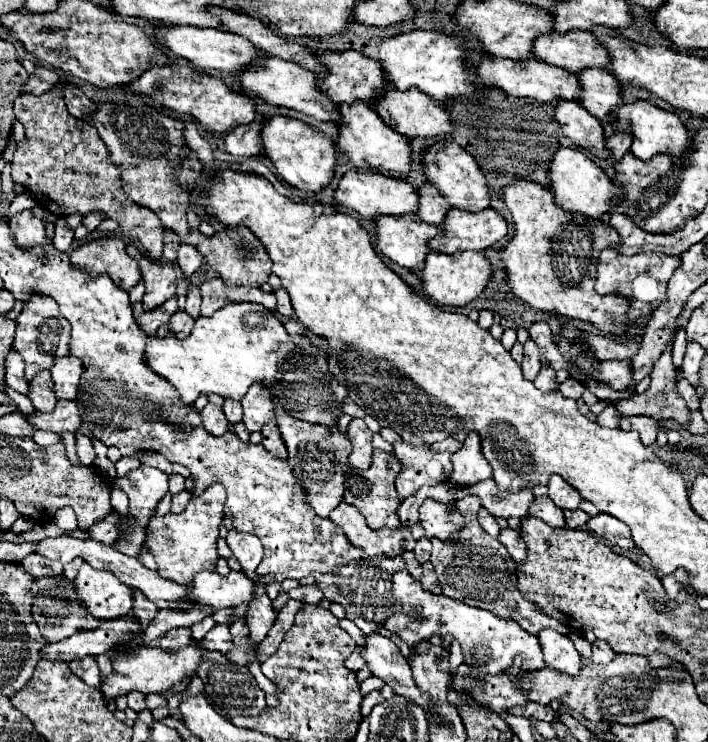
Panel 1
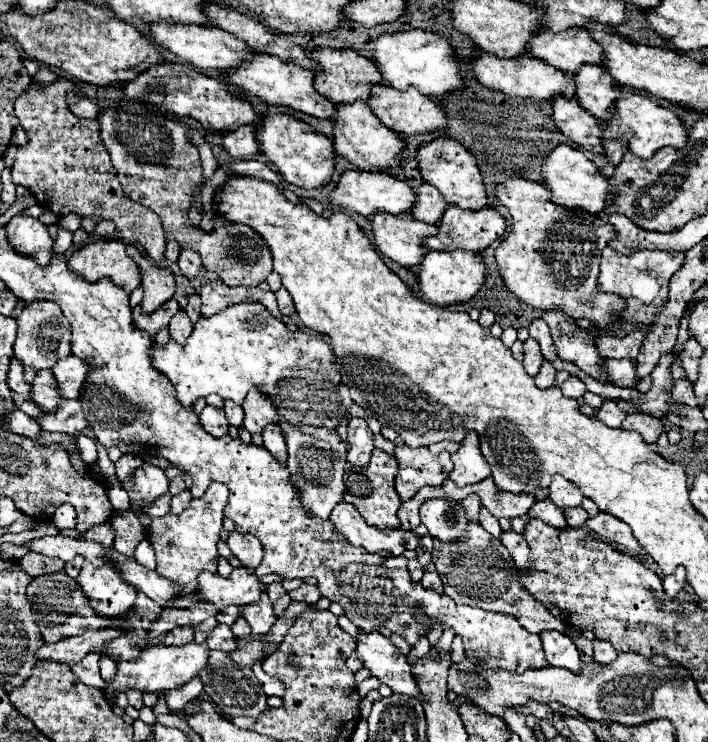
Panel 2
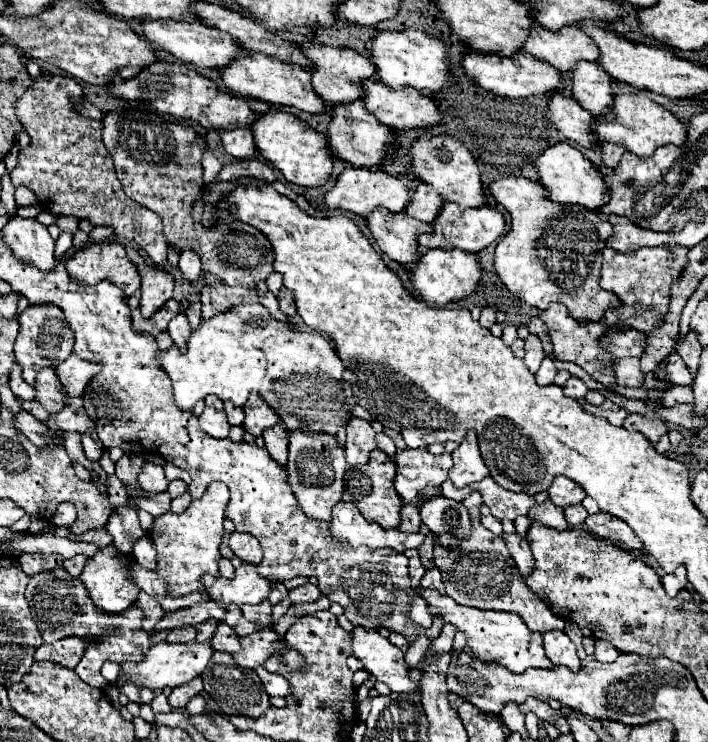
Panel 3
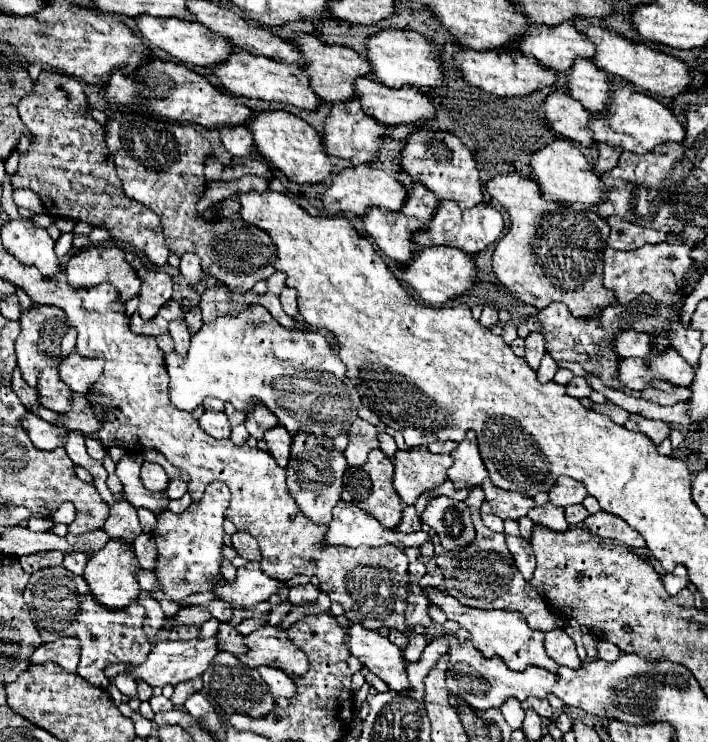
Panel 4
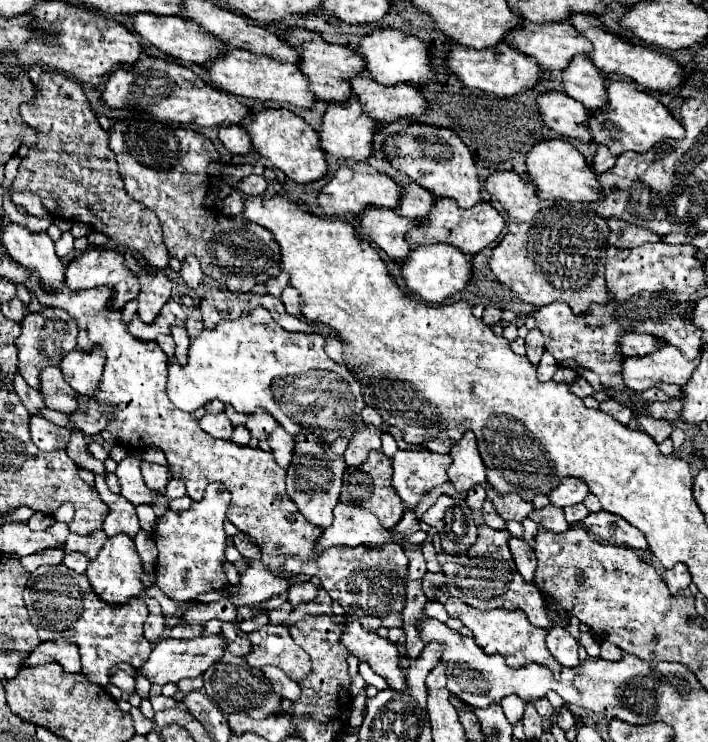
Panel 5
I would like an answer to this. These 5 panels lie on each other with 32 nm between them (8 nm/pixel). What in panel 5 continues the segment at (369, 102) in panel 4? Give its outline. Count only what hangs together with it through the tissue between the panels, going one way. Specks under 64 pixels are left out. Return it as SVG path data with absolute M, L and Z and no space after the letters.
M356 76L352 80L352 90L358 96L364 112L378 122L396 120L418 120L430 110L430 104L420 94L418 88L408 84L384 86L366 76Z

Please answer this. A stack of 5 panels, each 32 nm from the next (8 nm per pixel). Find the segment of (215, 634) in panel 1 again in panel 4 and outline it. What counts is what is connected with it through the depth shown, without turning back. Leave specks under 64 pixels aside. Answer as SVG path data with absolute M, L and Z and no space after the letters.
M222 622L220 628L218 628L218 634L216 634L218 648L220 648L220 650L226 650L226 652L232 652L234 656L246 652L246 648L244 648L244 644L242 644L242 638L244 638L244 636L240 636L240 634L236 632L236 628L234 628L232 624L228 624L228 622Z

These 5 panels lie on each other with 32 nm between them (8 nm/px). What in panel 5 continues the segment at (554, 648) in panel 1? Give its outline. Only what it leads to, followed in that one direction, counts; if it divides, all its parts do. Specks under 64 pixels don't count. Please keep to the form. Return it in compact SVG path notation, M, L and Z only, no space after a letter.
M554 626L552 630L548 630L548 634L546 634L546 648L550 650L550 654L562 666L574 668L574 666L580 664L580 660L578 660L578 642L562 626Z

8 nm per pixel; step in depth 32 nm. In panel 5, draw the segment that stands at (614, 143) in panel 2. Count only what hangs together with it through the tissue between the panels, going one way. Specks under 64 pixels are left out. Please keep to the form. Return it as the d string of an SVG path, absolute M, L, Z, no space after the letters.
M598 146L596 158L594 158L594 162L592 162L592 170L594 170L596 174L602 174L602 172L610 170L614 164L616 164L616 156L614 156L606 146Z

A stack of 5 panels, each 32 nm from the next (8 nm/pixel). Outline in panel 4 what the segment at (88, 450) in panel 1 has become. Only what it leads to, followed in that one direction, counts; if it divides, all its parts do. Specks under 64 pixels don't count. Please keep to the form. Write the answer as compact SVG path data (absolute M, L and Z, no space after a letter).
M86 436L86 438L84 438L84 444L86 444L86 452L88 452L90 458L94 458L94 460L102 460L102 458L106 456L106 448L104 448L98 440Z

